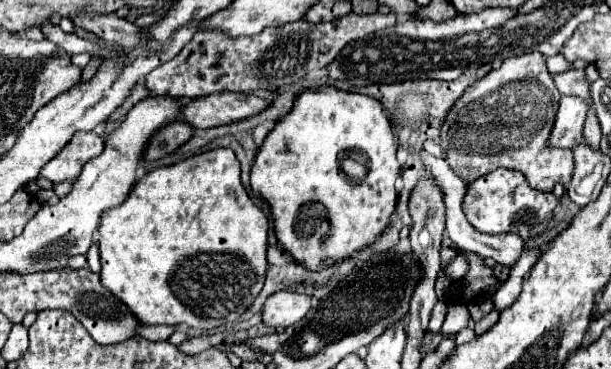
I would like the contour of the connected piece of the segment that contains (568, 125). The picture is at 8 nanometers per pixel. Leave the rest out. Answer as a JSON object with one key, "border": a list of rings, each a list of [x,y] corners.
{"border":[[[563,96],[559,102],[555,126],[551,130],[551,138],[547,140],[547,146],[551,148],[571,148],[575,140],[583,136],[583,122],[587,114],[587,104],[583,98],[571,98]]]}

